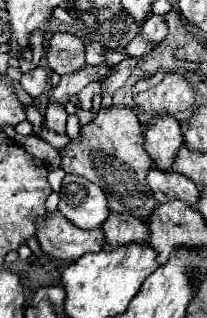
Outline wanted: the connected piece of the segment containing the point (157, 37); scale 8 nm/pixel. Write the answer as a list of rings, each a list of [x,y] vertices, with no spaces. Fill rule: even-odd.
[[[150,16],[140,30],[140,36],[150,44],[150,46],[158,46],[168,34],[168,26],[164,22],[164,16]]]

